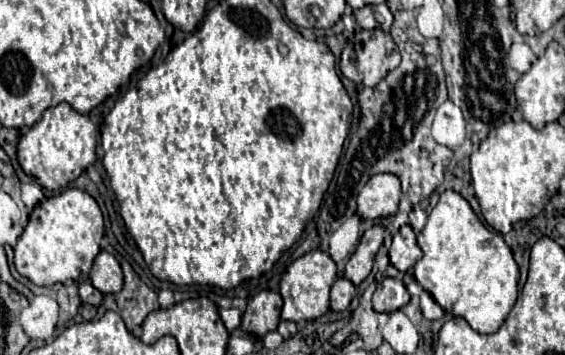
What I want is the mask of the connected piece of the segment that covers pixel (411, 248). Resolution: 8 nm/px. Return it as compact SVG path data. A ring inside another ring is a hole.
M403 225L399 229L399 233L393 237L393 245L389 249L391 265L395 265L399 271L407 273L421 259L421 255L423 253L415 241L415 231L409 225Z

